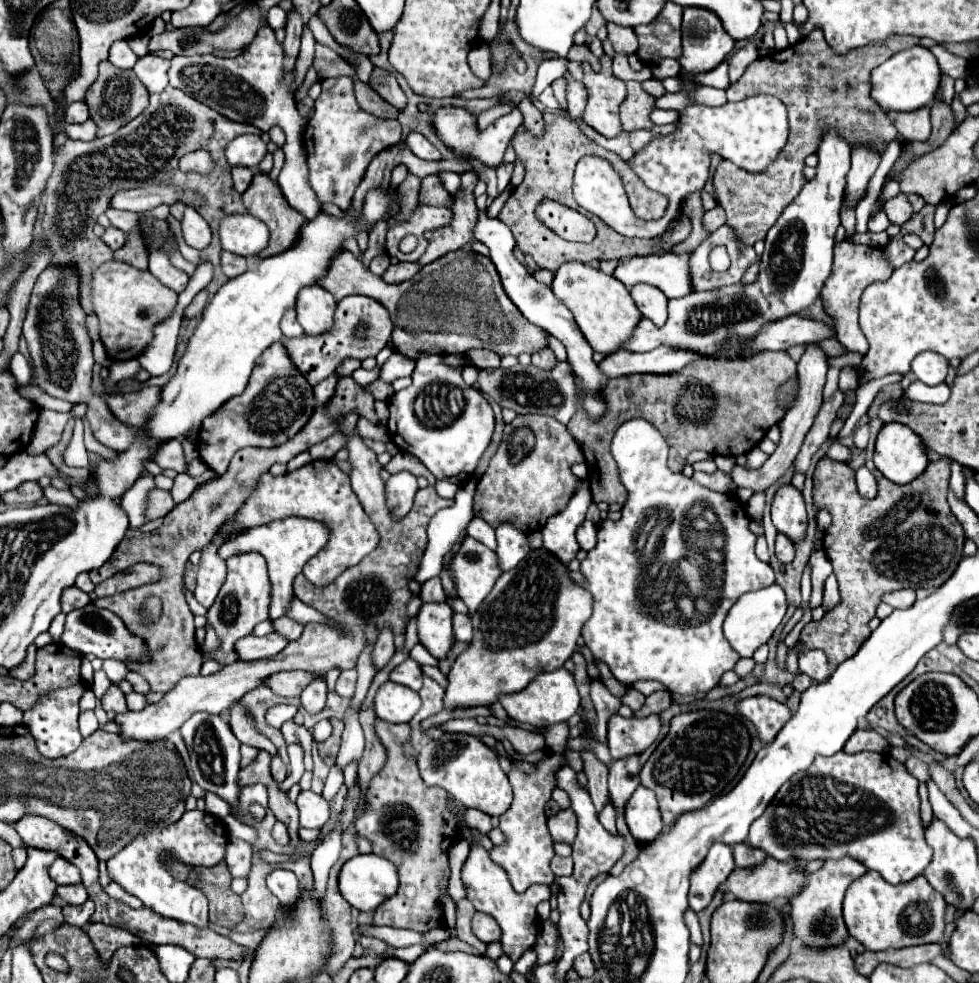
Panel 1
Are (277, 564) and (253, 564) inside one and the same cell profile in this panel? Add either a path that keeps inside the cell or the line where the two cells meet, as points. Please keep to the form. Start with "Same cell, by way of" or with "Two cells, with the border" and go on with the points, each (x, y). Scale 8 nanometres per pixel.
Two cells, with the border (225, 561), (231, 558), (231, 555), (243, 553), (260, 553), (261, 557), (265, 558), (271, 586), (269, 619)

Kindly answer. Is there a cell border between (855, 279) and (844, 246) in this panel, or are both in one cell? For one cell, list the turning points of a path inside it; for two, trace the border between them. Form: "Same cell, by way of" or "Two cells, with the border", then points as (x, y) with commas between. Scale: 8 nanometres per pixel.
Same cell, by way of (859, 274), (854, 263)

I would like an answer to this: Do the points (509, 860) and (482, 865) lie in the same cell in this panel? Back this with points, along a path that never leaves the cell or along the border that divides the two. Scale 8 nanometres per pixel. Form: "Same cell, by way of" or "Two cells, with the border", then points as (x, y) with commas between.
Two cells, with the border (489, 852), (490, 858), (508, 873), (510, 884), (516, 892), (525, 892), (530, 886), (536, 884), (548, 885), (550, 887), (556, 878)

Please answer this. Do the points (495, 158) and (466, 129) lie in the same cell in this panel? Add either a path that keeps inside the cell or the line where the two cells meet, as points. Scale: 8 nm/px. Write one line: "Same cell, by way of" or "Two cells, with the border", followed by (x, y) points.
Same cell, by way of (480, 144)

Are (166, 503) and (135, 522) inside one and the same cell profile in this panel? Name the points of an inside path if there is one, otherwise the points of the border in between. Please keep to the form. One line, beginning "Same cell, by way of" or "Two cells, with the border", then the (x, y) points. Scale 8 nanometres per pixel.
Two cells, with the border (147, 521), (145, 519), (147, 493), (151, 489), (154, 489), (155, 487)

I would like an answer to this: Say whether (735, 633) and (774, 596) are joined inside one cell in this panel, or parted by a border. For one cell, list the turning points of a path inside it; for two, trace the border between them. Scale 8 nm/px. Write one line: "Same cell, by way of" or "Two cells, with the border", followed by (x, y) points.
Same cell, by way of (751, 611)

